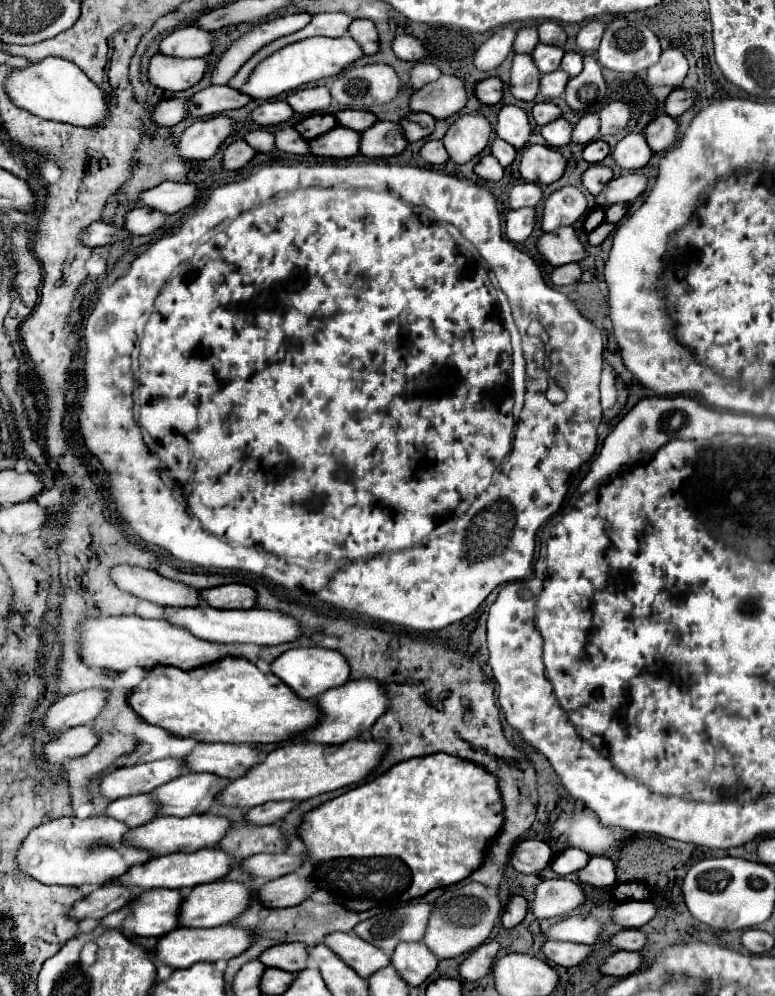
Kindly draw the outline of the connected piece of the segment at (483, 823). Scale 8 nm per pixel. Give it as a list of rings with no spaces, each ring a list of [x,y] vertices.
[[[439,752],[401,762],[383,776],[321,804],[305,814],[299,836],[307,844],[307,852],[315,864],[319,886],[341,894],[345,900],[389,896],[391,900],[407,902],[471,876],[485,860],[487,846],[499,834],[503,822],[499,780],[481,764]]]

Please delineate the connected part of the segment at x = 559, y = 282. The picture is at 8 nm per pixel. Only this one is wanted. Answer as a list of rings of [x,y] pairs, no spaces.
[[[565,264],[565,266],[559,266],[553,270],[551,274],[551,282],[555,286],[567,286],[567,284],[575,284],[579,278],[581,278],[583,270],[579,264]]]

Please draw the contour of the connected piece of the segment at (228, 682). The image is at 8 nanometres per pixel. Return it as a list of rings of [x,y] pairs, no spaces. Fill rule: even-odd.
[[[225,658],[191,672],[155,666],[127,702],[145,722],[198,742],[279,744],[315,728],[321,718],[315,702],[299,698],[283,680],[263,674],[247,658]]]

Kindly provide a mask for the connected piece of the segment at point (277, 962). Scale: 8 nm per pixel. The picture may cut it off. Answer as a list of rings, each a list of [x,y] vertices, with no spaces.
[[[289,942],[289,944],[277,944],[271,950],[265,950],[259,960],[267,968],[279,968],[287,972],[301,972],[307,968],[309,958],[309,946],[303,942]]]

